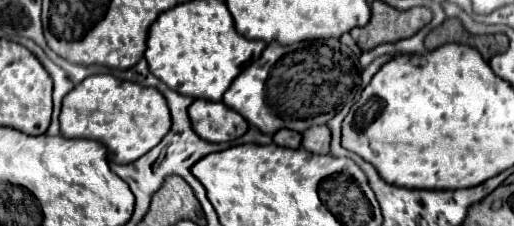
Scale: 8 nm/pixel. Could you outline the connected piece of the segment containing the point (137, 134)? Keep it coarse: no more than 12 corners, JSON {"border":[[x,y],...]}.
{"border":[[91,75],[63,99],[61,135],[133,163],[171,127],[155,87]]}

